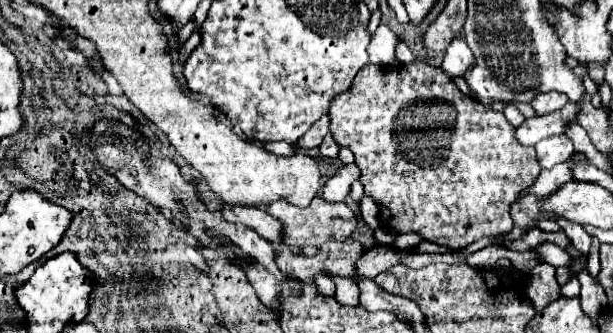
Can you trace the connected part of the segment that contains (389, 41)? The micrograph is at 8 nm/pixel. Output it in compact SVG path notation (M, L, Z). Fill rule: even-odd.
M379 25L377 31L371 35L369 43L369 61L375 65L387 65L391 59L395 59L395 45L397 45L397 35L387 27Z

